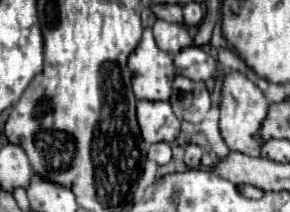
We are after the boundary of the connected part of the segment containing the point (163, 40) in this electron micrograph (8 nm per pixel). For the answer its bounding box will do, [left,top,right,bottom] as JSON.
[151,19,193,53]

